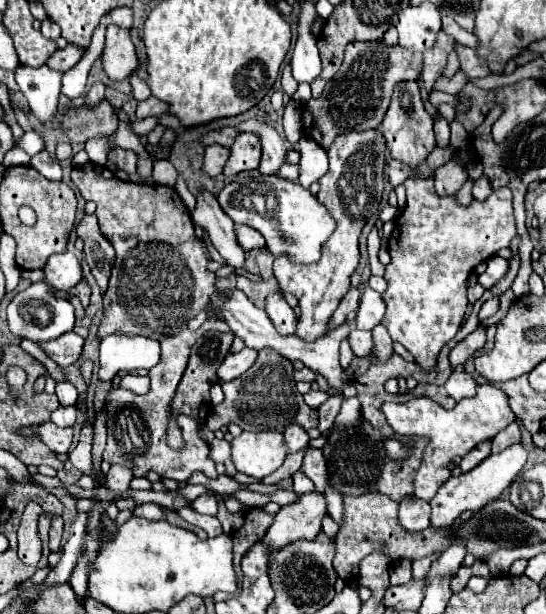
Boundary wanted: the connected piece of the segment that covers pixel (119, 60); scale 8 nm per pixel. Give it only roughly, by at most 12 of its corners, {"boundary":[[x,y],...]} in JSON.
{"boundary":[[108,25],[102,61],[114,81],[138,67],[130,29]]}

